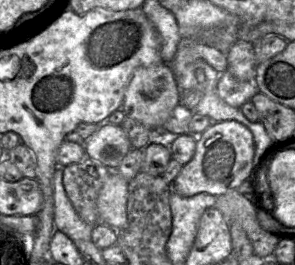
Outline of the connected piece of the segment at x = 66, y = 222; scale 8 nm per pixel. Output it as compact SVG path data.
M58 166L53 176L55 229L67 235L72 241L90 241L93 226L79 217L67 197L63 185L64 167Z

